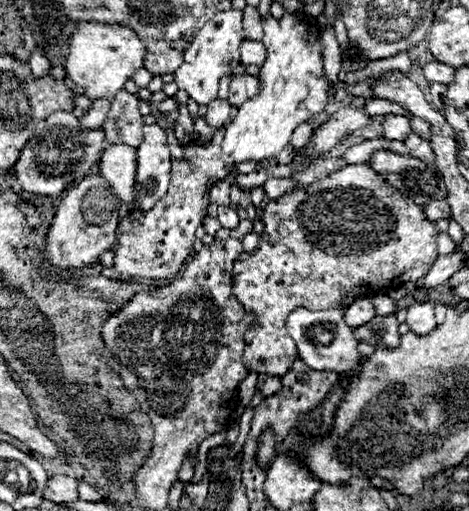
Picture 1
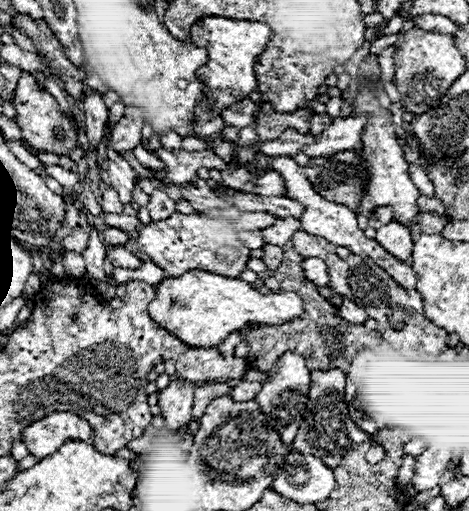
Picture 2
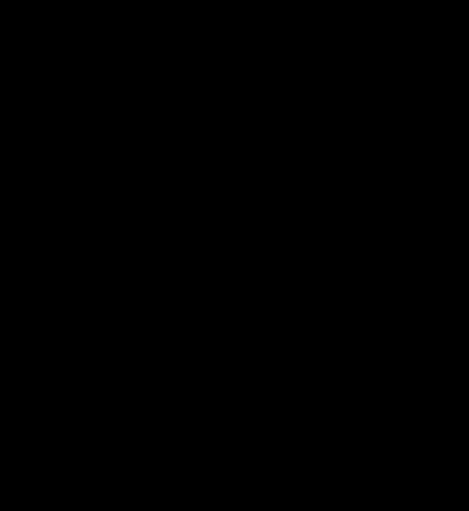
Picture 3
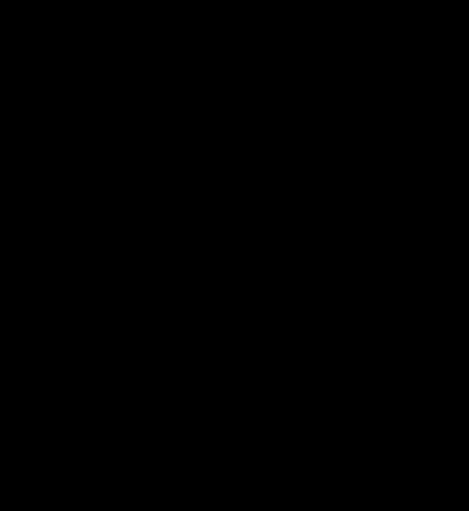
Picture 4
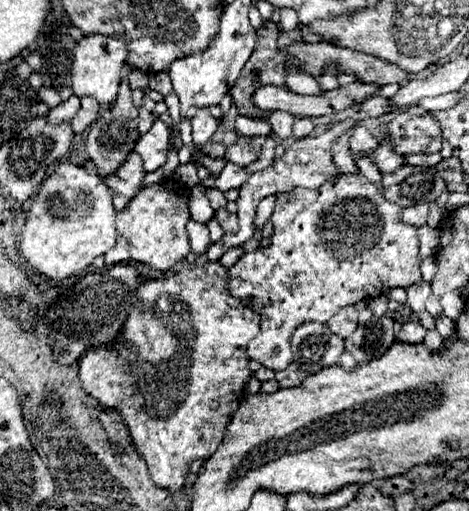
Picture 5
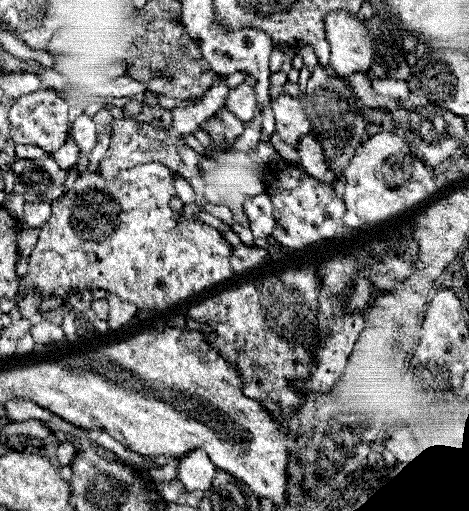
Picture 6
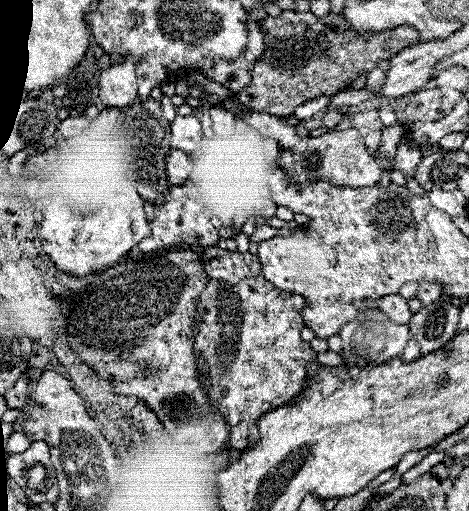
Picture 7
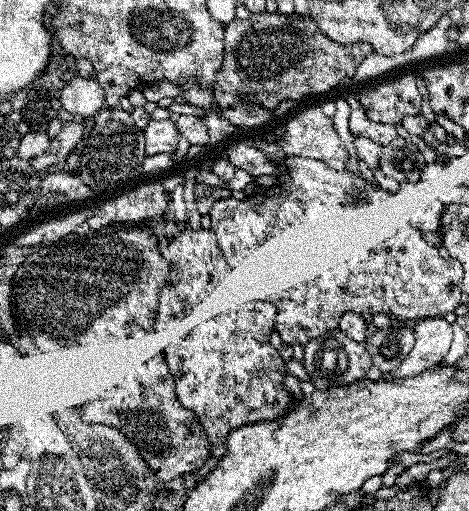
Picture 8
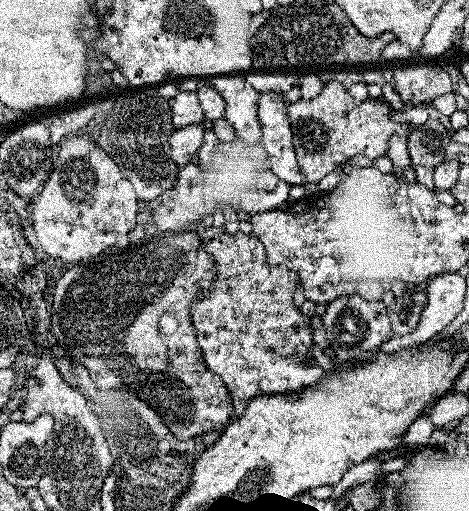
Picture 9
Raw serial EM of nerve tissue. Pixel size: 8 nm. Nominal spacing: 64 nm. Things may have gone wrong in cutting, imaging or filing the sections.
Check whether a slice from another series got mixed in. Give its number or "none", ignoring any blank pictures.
2

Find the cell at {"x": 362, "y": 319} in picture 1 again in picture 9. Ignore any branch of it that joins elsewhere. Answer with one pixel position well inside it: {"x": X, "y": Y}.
{"x": 371, "y": 289}

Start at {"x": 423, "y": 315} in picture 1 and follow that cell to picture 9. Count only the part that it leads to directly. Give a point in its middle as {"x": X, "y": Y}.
{"x": 447, "y": 294}

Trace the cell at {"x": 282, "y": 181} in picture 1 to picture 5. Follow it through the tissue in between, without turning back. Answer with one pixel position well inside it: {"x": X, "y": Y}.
{"x": 265, "y": 212}

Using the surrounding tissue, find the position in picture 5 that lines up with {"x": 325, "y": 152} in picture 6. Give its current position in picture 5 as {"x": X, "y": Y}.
{"x": 126, "y": 174}

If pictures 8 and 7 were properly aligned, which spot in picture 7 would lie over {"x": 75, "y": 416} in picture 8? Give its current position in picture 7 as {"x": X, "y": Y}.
{"x": 101, "y": 394}

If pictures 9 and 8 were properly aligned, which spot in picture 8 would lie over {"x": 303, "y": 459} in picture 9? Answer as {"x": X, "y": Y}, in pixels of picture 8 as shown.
{"x": 282, "y": 492}

